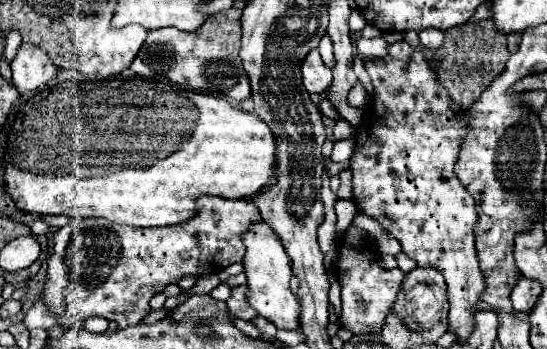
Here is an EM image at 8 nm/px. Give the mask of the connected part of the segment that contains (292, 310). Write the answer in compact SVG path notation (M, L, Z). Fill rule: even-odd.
M266 224L252 226L246 234L242 234L246 256L242 260L244 272L248 276L248 302L250 306L264 318L268 318L278 330L300 330L300 302L298 296L290 290L292 266L288 254L282 250L274 230Z

